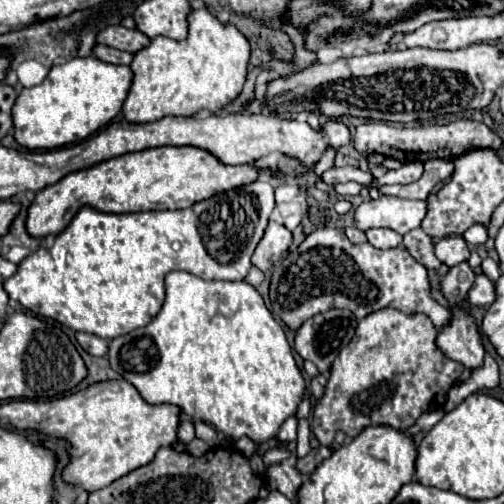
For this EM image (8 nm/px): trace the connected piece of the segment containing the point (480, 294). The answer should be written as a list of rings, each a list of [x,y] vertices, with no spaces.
[[[479,274],[469,292],[469,302],[479,308],[479,306],[491,306],[495,302],[495,298],[497,298],[495,282],[491,278],[487,278],[485,274]]]

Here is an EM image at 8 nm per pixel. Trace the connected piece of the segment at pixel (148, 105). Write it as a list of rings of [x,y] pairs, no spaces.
[[[207,6],[199,10],[191,10],[187,14],[187,22],[189,22],[189,34],[185,40],[171,40],[165,36],[157,36],[151,40],[147,48],[139,50],[133,56],[133,62],[131,62],[133,82],[131,82],[129,96],[123,104],[123,114],[127,122],[143,124],[143,122],[153,122],[165,116],[193,116],[199,110],[217,112],[239,96],[245,84],[245,74],[247,74],[249,40],[233,24],[223,24]]]

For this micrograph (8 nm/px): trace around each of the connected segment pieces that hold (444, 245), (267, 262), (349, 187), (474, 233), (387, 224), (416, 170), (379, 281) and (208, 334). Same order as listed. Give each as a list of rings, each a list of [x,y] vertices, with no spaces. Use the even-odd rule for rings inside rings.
[[[447,236],[435,244],[435,256],[447,266],[457,266],[469,258],[469,248],[461,236]]]
[[[269,220],[269,226],[253,254],[253,266],[261,268],[261,270],[269,270],[291,246],[293,242],[293,234],[283,228],[283,224],[275,222],[275,220]]]
[[[350,181],[347,183],[339,183],[335,185],[334,188],[335,191],[341,196],[353,196],[359,194],[363,186],[356,182]]]
[[[475,224],[475,226],[471,226],[471,228],[463,234],[463,238],[465,238],[469,244],[473,244],[473,246],[481,246],[481,244],[487,242],[487,230],[485,230],[485,226]]]
[[[379,196],[377,200],[363,202],[355,210],[355,226],[361,230],[391,228],[399,234],[407,234],[409,230],[421,226],[425,214],[427,214],[425,200]]]
[[[409,162],[409,164],[403,164],[399,170],[389,170],[383,176],[375,178],[373,184],[377,184],[377,186],[385,186],[385,184],[409,184],[409,182],[419,180],[421,174],[423,174],[423,164],[421,162]]]
[[[321,228],[311,232],[301,246],[287,254],[271,278],[271,308],[291,330],[299,330],[305,320],[331,308],[347,308],[359,320],[381,308],[397,308],[405,314],[423,312],[441,328],[451,314],[429,294],[427,270],[405,248],[377,250],[369,242],[353,244],[341,230]],[[343,286],[343,288],[341,288]]]
[[[169,272],[167,278],[165,278],[165,290],[167,290],[167,296],[165,296],[165,302],[163,302],[163,308],[161,312],[143,328],[137,328],[133,332],[127,332],[123,336],[117,336],[109,342],[109,352],[107,352],[107,358],[111,362],[111,368],[121,374],[127,382],[131,382],[139,394],[143,396],[145,402],[149,404],[175,404],[179,406],[185,414],[193,416],[193,418],[199,418],[207,424],[211,424],[213,428],[217,428],[219,432],[239,440],[241,436],[249,436],[253,438],[255,442],[263,442],[263,440],[269,440],[273,436],[277,436],[277,430],[279,426],[295,414],[297,410],[297,404],[305,392],[305,380],[303,380],[303,374],[301,370],[297,368],[295,364],[295,358],[293,358],[293,352],[291,352],[291,346],[287,342],[287,336],[285,336],[285,330],[281,328],[281,324],[273,318],[273,314],[267,310],[261,294],[255,290],[255,286],[247,284],[245,280],[239,280],[239,282],[229,282],[229,280],[203,280],[203,278],[197,278],[189,272]]]

